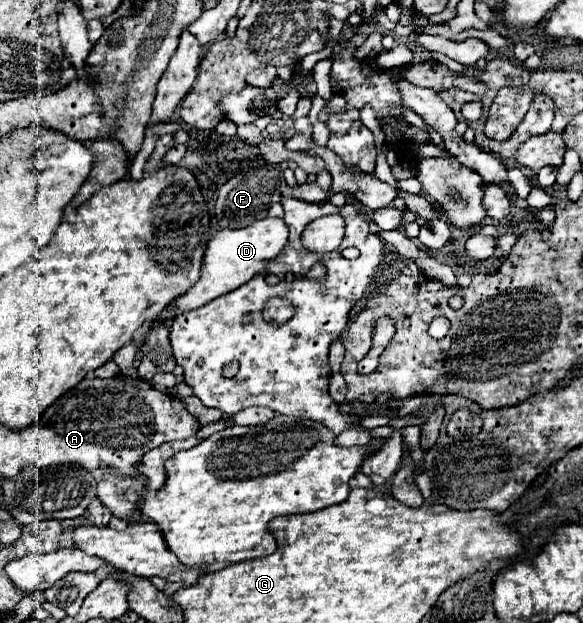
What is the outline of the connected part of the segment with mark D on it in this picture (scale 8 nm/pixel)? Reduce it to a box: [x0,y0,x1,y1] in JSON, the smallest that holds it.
[175,216,287,310]

